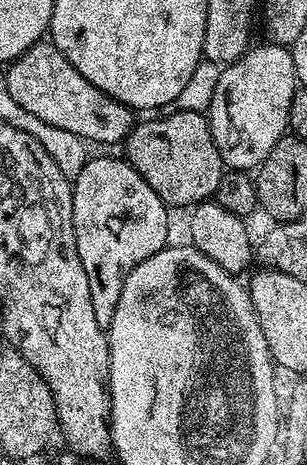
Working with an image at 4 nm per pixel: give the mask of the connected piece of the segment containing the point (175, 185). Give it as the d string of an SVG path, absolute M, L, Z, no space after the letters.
M175 111L161 114L164 115L161 119L148 117L145 123L137 122L126 140L129 165L138 169L150 189L154 189L169 208L211 200L226 170L218 145L214 145L207 114Z

